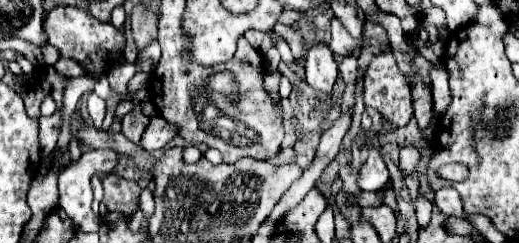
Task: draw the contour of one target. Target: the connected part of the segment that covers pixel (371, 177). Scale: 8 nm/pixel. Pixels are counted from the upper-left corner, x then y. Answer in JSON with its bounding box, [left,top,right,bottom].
[358,150,390,190]

